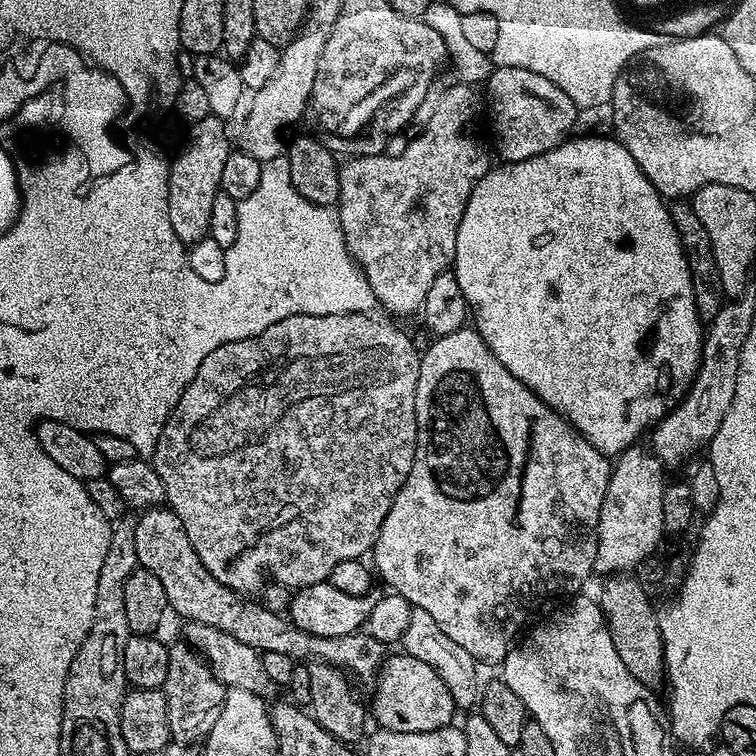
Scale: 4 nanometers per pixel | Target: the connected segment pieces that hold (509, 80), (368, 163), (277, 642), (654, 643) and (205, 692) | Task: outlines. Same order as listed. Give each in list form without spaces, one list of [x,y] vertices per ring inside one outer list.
[[[518,66],[493,67],[486,81],[486,100],[492,103],[492,124],[496,127],[496,152],[501,161],[513,164],[546,150],[554,150],[573,135],[578,109],[550,78],[534,74],[534,70],[522,70]]]
[[[452,82],[452,85],[450,85],[449,88],[441,94],[441,96],[438,96],[438,99],[436,100],[436,109],[434,110],[434,114],[430,118],[430,126],[426,126],[426,130],[422,130],[422,134],[412,136],[411,139],[409,139],[406,150],[402,150],[402,154],[398,154],[397,156],[391,154],[381,154],[378,156],[358,156],[340,164],[340,198],[338,201],[338,211],[340,213],[340,225],[344,230],[344,240],[347,242],[348,252],[351,253],[353,258],[356,259],[356,265],[358,265],[358,267],[364,271],[364,277],[366,277],[366,279],[368,279],[368,281],[370,282],[370,288],[374,290],[377,301],[379,301],[381,305],[385,304],[385,306],[388,307],[390,311],[397,312],[397,314],[400,316],[408,316],[411,314],[411,312],[419,313],[421,309],[423,309],[424,303],[426,302],[426,294],[428,293],[428,291],[430,291],[430,285],[434,283],[434,278],[438,278],[438,274],[447,272],[453,267],[454,261],[456,259],[456,231],[458,230],[458,226],[462,222],[462,214],[466,210],[466,202],[470,202],[470,194],[474,190],[474,186],[488,173],[488,169],[493,167],[493,157],[490,155],[490,152],[490,157],[488,157],[488,152],[486,149],[484,149],[483,142],[480,141],[478,137],[476,137],[476,131],[478,131],[480,128],[480,100],[482,104],[481,93],[479,96],[479,94],[476,92],[479,91],[477,91],[477,89],[473,87],[473,85]]]
[[[167,506],[146,508],[139,513],[134,543],[138,549],[139,567],[150,570],[150,574],[154,574],[158,582],[162,582],[169,609],[185,616],[185,621],[214,626],[261,653],[286,654],[297,662],[335,664],[357,681],[371,681],[386,659],[386,645],[363,631],[338,638],[306,634],[306,630],[294,626],[291,619],[285,618],[281,613],[272,612],[263,603],[256,601],[255,604],[252,601],[255,599],[245,598],[241,593],[218,582],[218,578],[214,578],[214,574],[210,574],[210,570],[202,566],[202,558],[198,558],[194,546],[190,546],[190,538],[186,538],[182,518],[178,518],[178,514],[174,514]]]
[[[612,574],[607,577],[604,589],[598,595],[600,609],[604,611],[604,620],[608,623],[610,638],[614,638],[614,650],[618,650],[618,658],[626,662],[626,670],[638,678],[648,688],[656,690],[665,683],[666,673],[664,671],[664,643],[660,633],[660,618],[657,609],[652,609],[652,600],[649,589],[635,575],[632,574]]]
[[[185,643],[173,645],[166,682],[162,689],[167,702],[167,721],[172,740],[181,744],[196,744],[205,739],[221,714],[226,689],[207,663]]]

